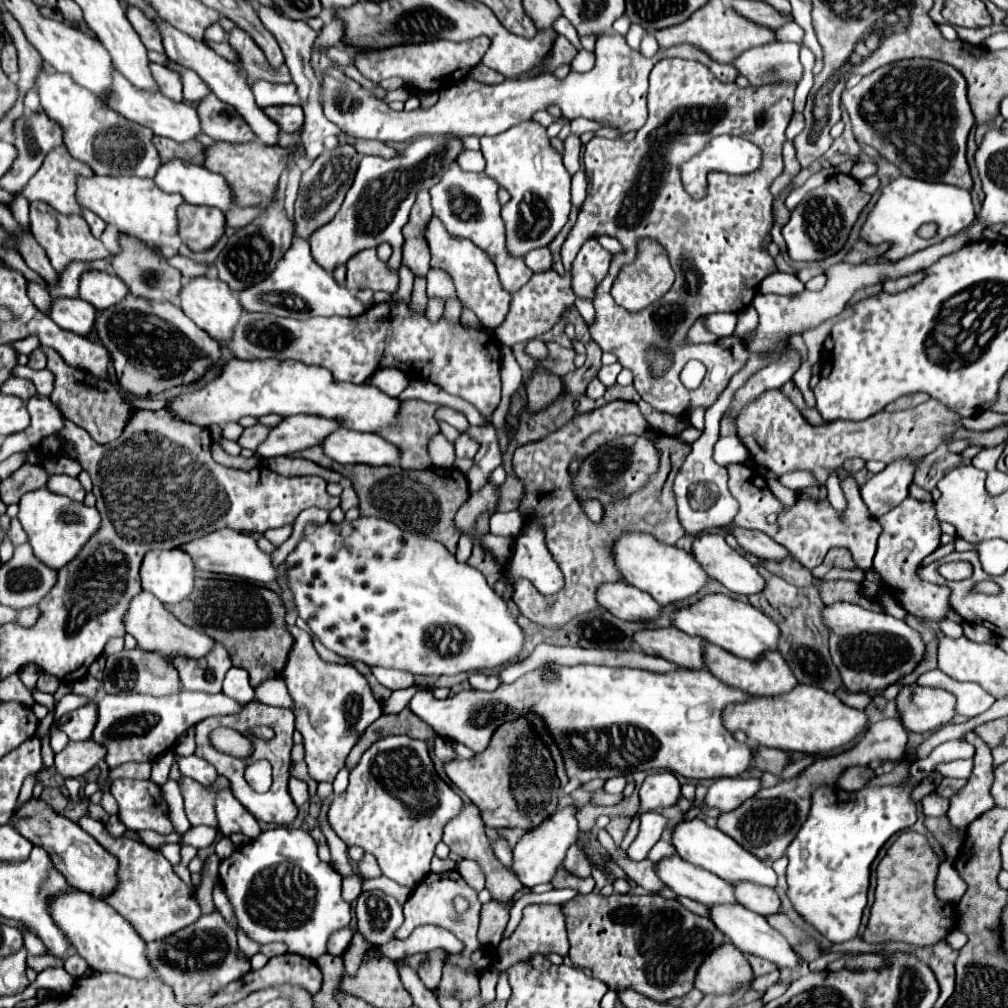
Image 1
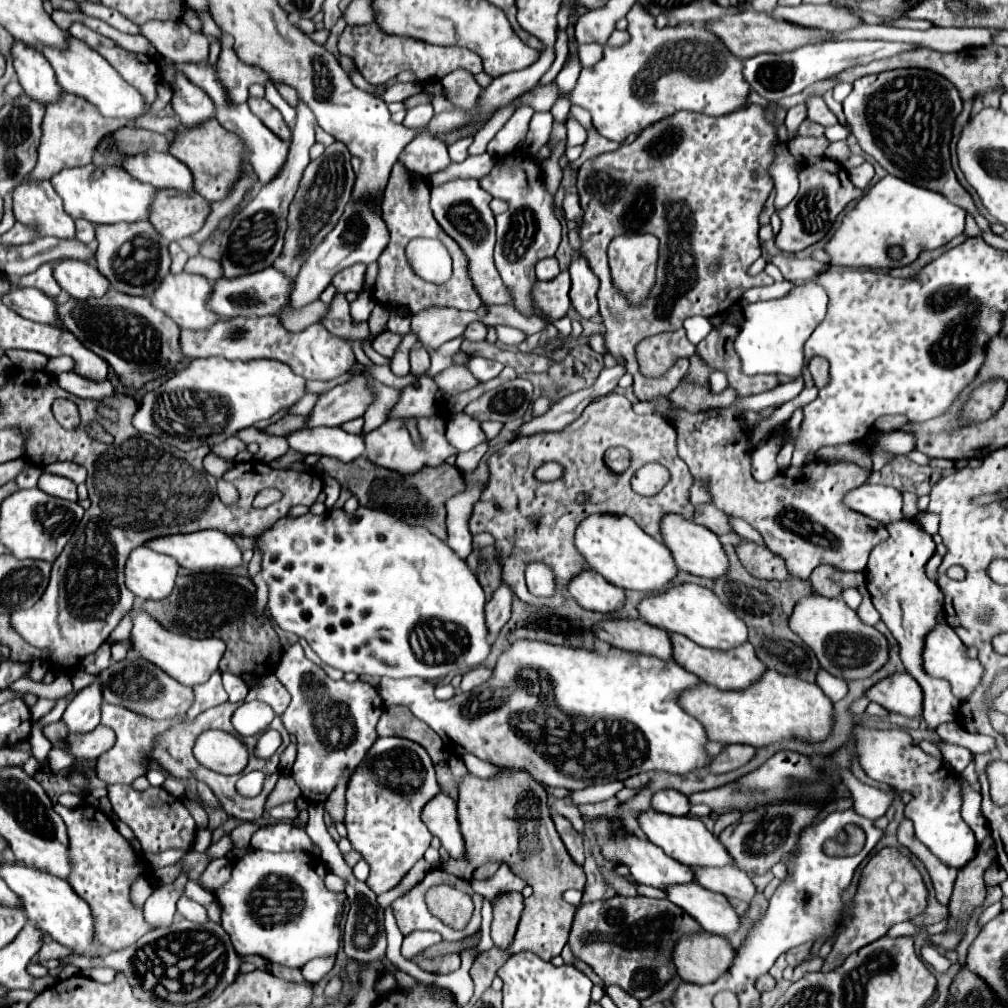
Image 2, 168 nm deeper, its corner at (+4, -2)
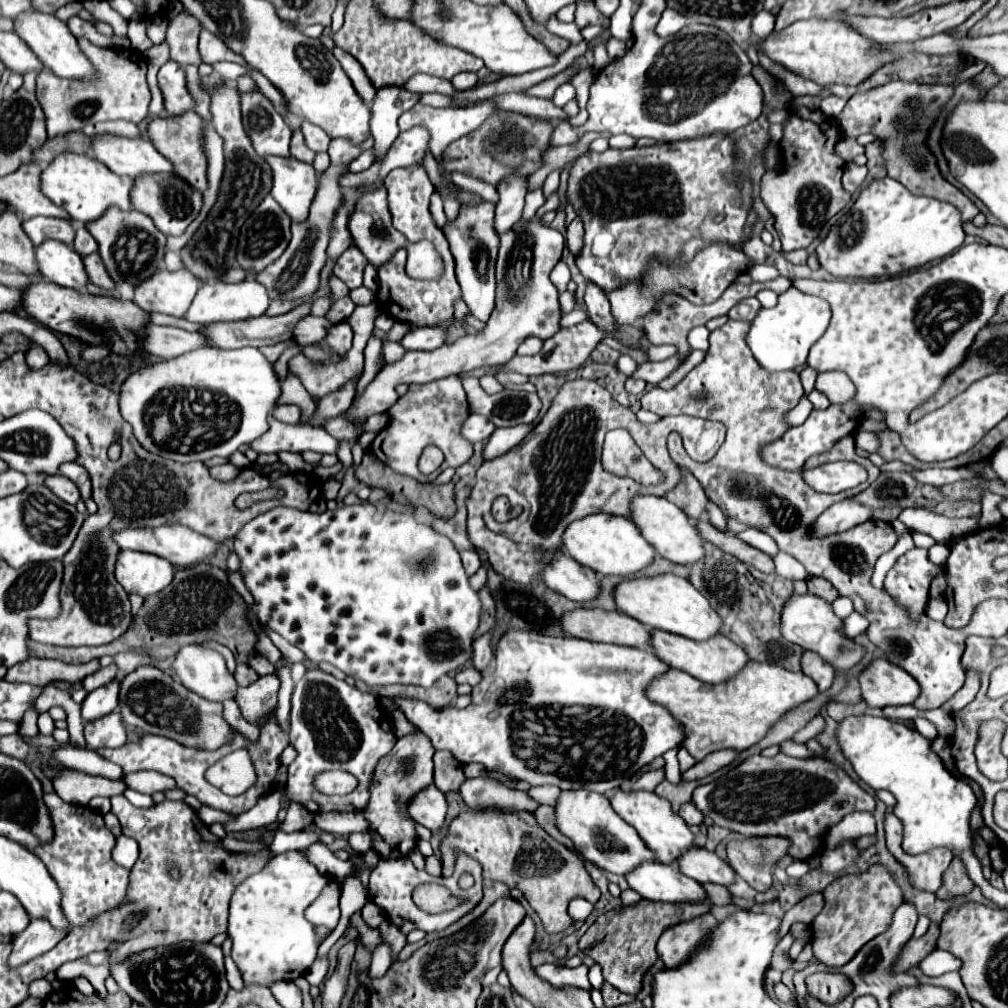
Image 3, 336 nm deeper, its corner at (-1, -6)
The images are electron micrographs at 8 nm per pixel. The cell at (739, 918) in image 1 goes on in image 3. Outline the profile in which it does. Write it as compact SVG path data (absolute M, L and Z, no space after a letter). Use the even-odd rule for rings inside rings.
M641 863L631 875L625 875L625 879L631 889L651 901L701 901L707 895L705 889L695 879L685 877L675 863Z

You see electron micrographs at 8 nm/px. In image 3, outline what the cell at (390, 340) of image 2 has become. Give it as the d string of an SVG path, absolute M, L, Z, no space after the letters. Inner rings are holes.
M519 221L501 235L499 257L497 257L497 297L495 309L485 323L485 327L473 335L463 335L451 345L437 347L433 351L407 351L395 365L385 365L385 369L369 383L365 393L357 397L351 405L353 419L371 417L375 413L385 413L397 401L395 387L399 383L431 383L449 375L469 373L479 367L495 367L507 363L523 339L553 337L561 325L561 305L555 285L549 281L549 273L561 259L565 247L565 237L543 225L541 221Z

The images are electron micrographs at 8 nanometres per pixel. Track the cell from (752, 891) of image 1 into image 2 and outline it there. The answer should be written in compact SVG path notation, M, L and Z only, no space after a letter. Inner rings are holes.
M696 867L696 881L716 893L722 893L728 899L740 899L750 903L752 897L756 895L756 885L752 883L752 877L738 869L738 867L720 867L720 869L704 869Z

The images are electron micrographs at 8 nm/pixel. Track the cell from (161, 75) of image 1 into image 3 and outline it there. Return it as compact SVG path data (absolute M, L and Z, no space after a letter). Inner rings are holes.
M77 39L79 49L87 55L91 65L95 67L97 79L93 81L69 81L59 79L53 71L43 69L37 75L37 99L47 117L47 135L55 137L69 131L79 131L85 125L93 125L99 121L133 121L139 123L149 113L151 91L147 85L147 59L143 53L135 49L111 49L97 47L87 39Z

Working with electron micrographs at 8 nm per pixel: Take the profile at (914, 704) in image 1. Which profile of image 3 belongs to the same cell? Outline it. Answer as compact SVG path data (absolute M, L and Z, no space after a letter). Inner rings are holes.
M875 657L859 671L859 685L869 707L909 705L919 697L917 681L883 657Z

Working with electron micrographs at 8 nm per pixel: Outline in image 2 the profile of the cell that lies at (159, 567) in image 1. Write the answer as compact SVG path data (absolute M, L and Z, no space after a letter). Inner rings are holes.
M142 545L134 549L126 561L126 585L140 599L166 599L178 577L178 561L174 557L150 551Z

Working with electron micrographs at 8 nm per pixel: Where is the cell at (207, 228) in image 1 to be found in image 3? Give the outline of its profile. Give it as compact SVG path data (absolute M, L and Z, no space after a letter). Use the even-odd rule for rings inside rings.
M175 173L173 175L137 175L133 179L133 183L135 183L135 187L131 187L131 205L133 205L133 209L149 215L153 219L155 227L165 235L181 235L185 231L185 227L197 217L197 213L201 209L201 193L195 191L189 183L185 183Z

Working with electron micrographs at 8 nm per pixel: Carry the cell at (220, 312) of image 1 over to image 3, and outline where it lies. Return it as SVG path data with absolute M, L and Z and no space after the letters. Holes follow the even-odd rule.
M161 267L151 279L145 279L135 287L133 303L143 311L157 311L173 317L183 317L189 309L201 281L185 269L169 271Z

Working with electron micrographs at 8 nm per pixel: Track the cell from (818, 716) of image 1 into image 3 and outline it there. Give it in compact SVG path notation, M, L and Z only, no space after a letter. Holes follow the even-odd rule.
M749 661L747 667L735 675L735 679L719 685L709 685L679 669L669 669L647 687L647 699L667 707L677 719L683 729L683 747L697 761L719 749L743 751L755 745L787 711L815 695L817 687L805 673L755 661Z

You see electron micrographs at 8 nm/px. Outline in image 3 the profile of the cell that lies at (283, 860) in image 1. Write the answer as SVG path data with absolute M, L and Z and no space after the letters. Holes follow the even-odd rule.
M285 851L283 855L275 855L269 865L249 877L233 895L229 907L229 929L227 935L233 941L231 957L237 963L241 977L247 985L265 985L269 987L275 981L289 981L303 977L305 971L313 965L317 957L317 937L313 925L305 919L305 909L317 899L317 895L327 885L327 877L323 877L309 859L303 859L303 851Z

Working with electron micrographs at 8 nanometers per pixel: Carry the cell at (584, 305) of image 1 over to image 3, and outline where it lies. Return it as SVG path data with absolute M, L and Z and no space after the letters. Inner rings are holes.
M621 355L621 357L619 357L619 361L617 361L617 369L631 377L631 375L637 371L637 363L635 363L629 355Z

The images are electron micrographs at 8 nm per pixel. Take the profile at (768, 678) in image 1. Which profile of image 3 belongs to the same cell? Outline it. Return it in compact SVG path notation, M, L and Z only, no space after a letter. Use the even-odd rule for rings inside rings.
M655 629L655 631L651 631L651 647L653 647L653 653L669 667L681 669L681 671L693 675L695 679L699 679L703 683L713 683L713 685L731 679L749 661L747 653L723 635L715 635L715 639L707 639L707 643L695 643L693 639L683 639L681 635Z

